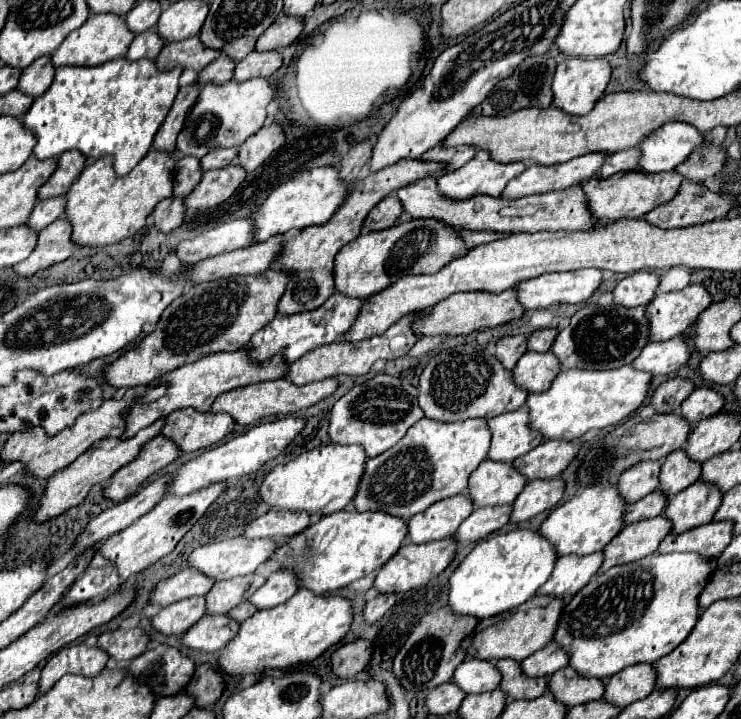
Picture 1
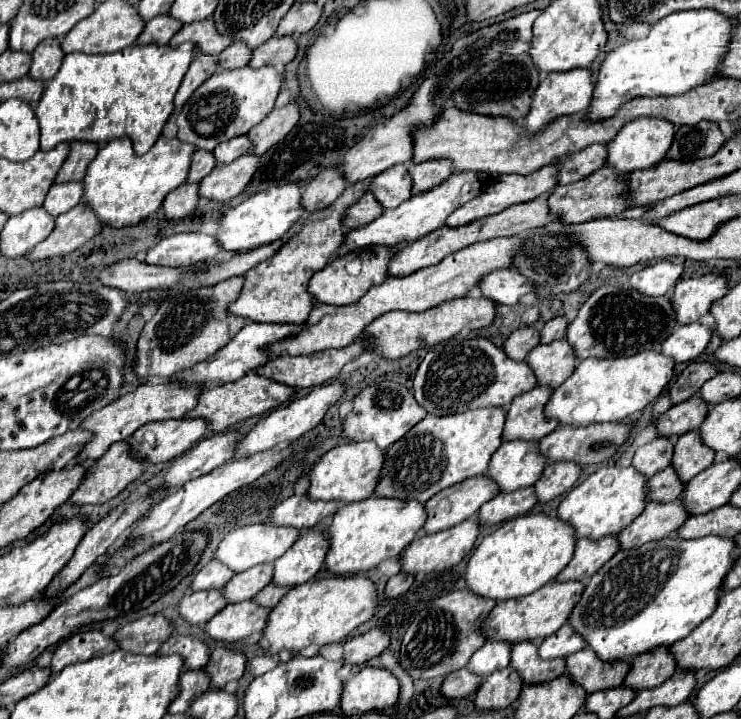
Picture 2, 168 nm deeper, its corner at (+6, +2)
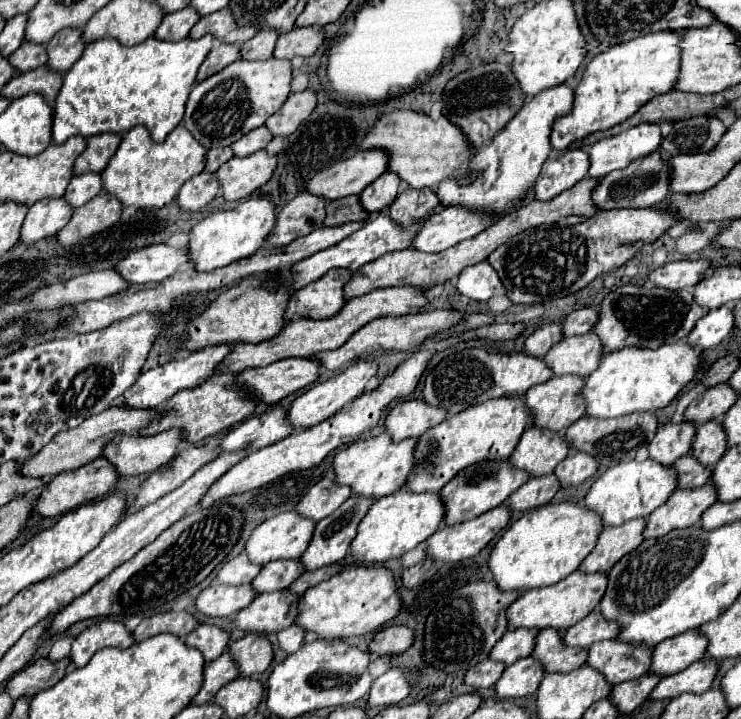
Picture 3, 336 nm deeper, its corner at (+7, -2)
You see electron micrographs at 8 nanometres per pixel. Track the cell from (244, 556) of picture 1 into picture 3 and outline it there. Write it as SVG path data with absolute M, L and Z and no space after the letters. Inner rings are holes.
M284 512L276 518L268 518L262 522L246 542L248 556L260 562L260 566L282 560L282 558L298 558L308 548L316 522L292 512Z

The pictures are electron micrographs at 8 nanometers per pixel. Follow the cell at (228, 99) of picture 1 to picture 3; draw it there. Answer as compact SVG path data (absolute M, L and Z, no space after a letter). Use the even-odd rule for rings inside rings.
M236 60L194 86L182 124L204 148L230 146L250 130L264 126L264 122L282 108L290 94L290 82L290 60Z

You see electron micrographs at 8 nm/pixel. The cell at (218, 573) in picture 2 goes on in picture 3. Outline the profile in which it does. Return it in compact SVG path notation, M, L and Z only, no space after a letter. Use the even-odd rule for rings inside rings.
M240 554L240 556L228 560L220 568L218 582L220 584L248 584L258 576L260 570L262 570L260 564L254 564L254 562L250 562L250 558L246 554Z

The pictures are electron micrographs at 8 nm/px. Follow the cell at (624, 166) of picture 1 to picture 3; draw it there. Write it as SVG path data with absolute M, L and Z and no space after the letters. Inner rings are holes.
M570 148L556 156L554 160L548 158L544 162L544 170L534 186L534 196L540 202L546 202L560 192L572 188L588 174L588 154L578 148Z

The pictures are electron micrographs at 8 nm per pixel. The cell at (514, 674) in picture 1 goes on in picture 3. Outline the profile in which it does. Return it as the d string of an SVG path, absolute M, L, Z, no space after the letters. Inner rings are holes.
M542 630L536 638L534 654L544 664L546 672L572 672L586 664L586 648L570 648L564 644L564 630Z

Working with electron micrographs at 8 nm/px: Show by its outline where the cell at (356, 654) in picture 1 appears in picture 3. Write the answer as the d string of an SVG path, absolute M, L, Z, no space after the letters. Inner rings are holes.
M388 626L374 634L374 640L370 644L372 654L384 656L384 654L402 654L406 652L414 642L414 630L408 626Z

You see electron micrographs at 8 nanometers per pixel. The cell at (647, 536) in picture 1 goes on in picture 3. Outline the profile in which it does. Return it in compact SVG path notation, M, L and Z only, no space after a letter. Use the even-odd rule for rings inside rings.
M712 482L700 488L682 488L672 498L648 516L644 538L664 536L674 528L696 526L708 506L716 502L716 486Z

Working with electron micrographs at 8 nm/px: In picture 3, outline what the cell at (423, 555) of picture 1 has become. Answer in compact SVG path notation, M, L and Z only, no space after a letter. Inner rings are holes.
M498 506L490 512L484 512L472 520L466 520L466 522L460 522L460 524L452 524L452 526L444 526L440 530L436 530L430 538L428 538L428 556L434 560L434 562L458 562L458 560L464 560L464 558L472 558L476 556L484 546L488 546L488 542L508 526L512 518L512 512L508 506Z

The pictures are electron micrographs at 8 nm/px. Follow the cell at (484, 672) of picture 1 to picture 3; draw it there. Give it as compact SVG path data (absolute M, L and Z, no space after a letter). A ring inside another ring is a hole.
M508 630L504 634L504 638L494 646L490 658L504 662L504 664L512 664L520 658L528 658L536 646L536 636L540 630Z

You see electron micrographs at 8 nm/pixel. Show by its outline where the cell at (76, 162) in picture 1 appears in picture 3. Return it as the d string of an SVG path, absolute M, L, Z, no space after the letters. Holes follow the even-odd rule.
M96 134L96 138L88 138L88 148L76 158L74 174L102 172L108 166L108 160L116 154L120 142L120 134Z

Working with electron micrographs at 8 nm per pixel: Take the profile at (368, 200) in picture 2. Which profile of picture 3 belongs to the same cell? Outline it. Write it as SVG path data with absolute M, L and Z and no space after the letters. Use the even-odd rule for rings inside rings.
M346 196L340 200L332 200L326 204L324 226L340 226L354 220L366 220L368 212L362 210L358 196Z

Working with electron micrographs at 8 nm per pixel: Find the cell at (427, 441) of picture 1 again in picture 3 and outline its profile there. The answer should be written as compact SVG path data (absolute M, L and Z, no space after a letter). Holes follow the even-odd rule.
M524 396L486 400L482 404L462 410L460 414L454 414L452 418L444 420L440 426L424 432L418 438L416 446L418 464L412 470L406 488L412 492L428 492L428 490L440 492L442 486L452 476L456 476L464 466L470 466L472 462L480 460L508 458L514 452L520 434L532 424L534 416L524 404Z

